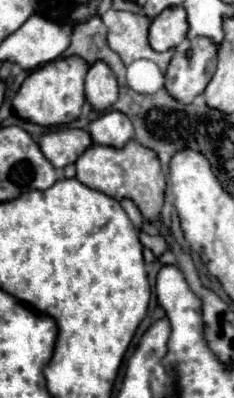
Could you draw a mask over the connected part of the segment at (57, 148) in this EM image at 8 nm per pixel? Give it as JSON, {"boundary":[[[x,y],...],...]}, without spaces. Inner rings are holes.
{"boundary":[[[82,129],[52,131],[52,133],[42,135],[40,139],[42,153],[56,169],[62,169],[74,163],[90,145],[92,145],[90,133]]]}

